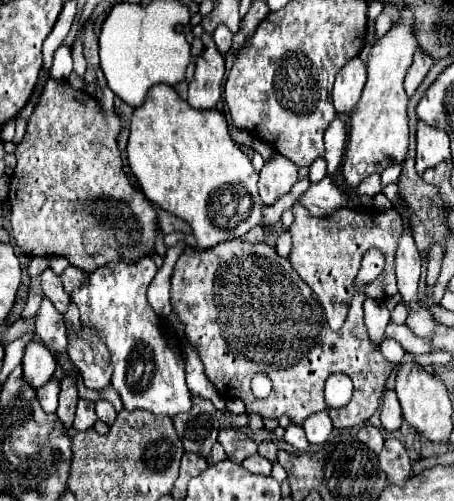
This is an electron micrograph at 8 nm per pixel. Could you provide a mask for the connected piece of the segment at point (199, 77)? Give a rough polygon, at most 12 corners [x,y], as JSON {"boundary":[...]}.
{"boundary":[[211,34],[189,82],[189,104],[205,110],[221,98],[223,54]]}

